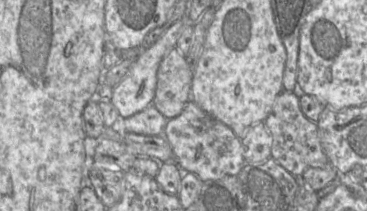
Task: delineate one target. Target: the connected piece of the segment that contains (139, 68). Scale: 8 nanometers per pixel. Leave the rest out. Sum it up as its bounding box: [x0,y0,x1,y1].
[110,18,189,119]

